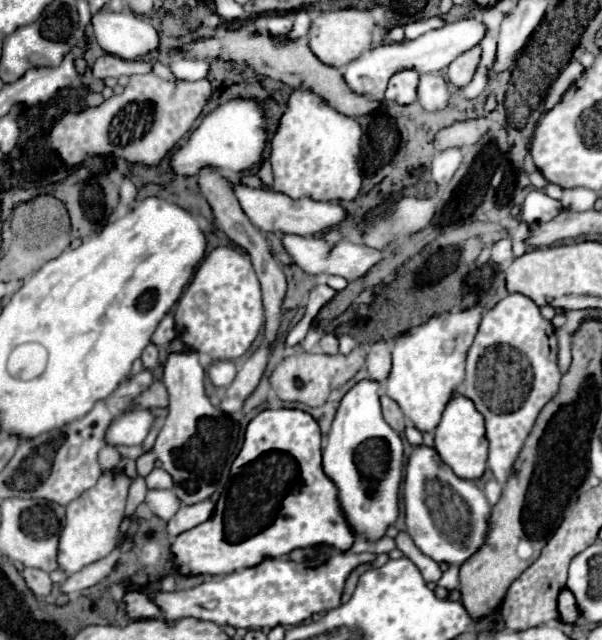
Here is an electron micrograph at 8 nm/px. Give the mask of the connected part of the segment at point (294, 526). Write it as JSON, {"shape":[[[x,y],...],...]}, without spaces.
{"shape":[[[263,410],[247,426],[243,448],[233,462],[229,484],[221,494],[213,516],[205,524],[175,538],[171,546],[171,564],[181,576],[219,576],[259,564],[265,556],[283,558],[297,548],[327,544],[339,552],[347,552],[353,542],[355,532],[341,508],[339,490],[323,472],[319,424],[303,410]]]}

